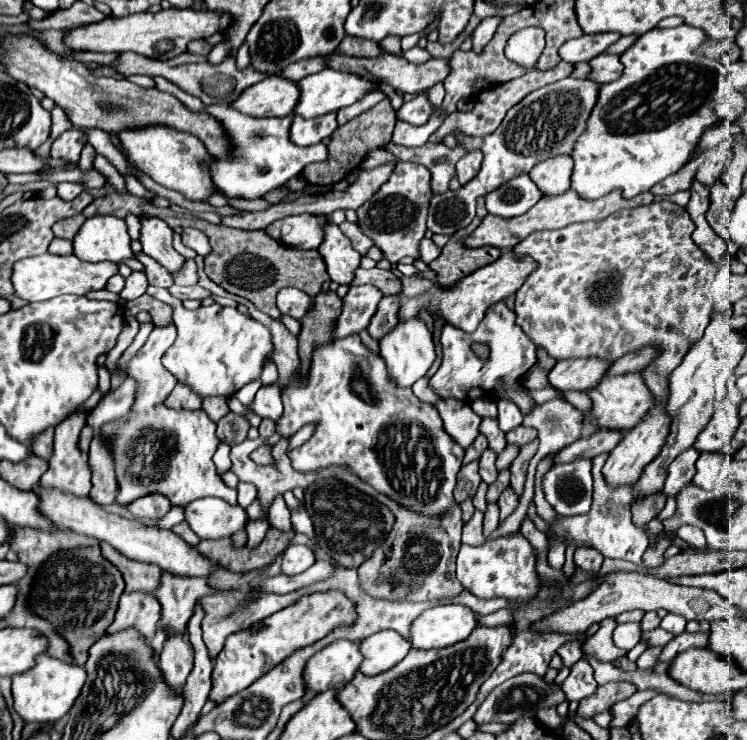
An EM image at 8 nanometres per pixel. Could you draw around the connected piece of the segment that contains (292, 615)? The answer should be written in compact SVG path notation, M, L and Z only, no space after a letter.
M323 591L301 597L297 603L273 613L271 617L253 625L253 629L245 629L227 637L223 651L215 659L213 669L213 689L209 699L215 703L223 703L227 697L247 689L275 665L279 665L287 655L323 639L335 627L347 627L355 621L355 607L341 591Z

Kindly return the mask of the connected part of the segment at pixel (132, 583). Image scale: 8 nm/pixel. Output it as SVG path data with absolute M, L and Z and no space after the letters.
M99 543L103 557L111 563L115 563L115 567L123 573L123 579L127 583L127 593L131 591L147 591L153 593L157 589L157 583L161 579L161 569L151 565L151 563L141 563L141 561L133 561L125 555L121 555L119 551L115 551L111 545L107 543Z

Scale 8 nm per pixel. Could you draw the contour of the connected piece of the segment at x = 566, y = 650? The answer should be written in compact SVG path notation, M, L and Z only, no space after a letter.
M573 641L573 643L565 643L557 653L561 655L563 665L569 667L569 669L571 669L571 667L573 667L581 657L583 657L583 651L581 651L581 647L579 647L577 641Z

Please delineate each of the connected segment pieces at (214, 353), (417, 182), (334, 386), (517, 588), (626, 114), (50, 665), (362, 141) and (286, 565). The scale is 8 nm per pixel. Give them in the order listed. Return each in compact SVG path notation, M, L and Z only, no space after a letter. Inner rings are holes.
M149 285L147 293L173 307L177 339L163 355L163 367L167 367L179 383L189 385L203 397L231 397L243 385L261 377L263 365L271 357L271 333L267 327L233 307L209 305L187 311L179 299L169 295L167 289Z
M397 163L389 181L357 209L361 231L373 239L373 243L383 251L383 255L395 265L401 257L419 259L419 243L425 237L425 219L429 201L433 197L429 185L429 171L417 163Z
M359 335L335 339L333 343L327 343L319 349L315 349L313 359L311 359L309 381L303 381L303 377L297 375L293 379L291 387L287 387L281 397L283 397L285 411L277 423L279 435L291 435L297 429L301 429L301 425L305 425L305 423L317 423L315 435L305 445L289 451L289 459L297 471L315 471L315 469L327 467L331 463L337 463L337 465L349 467L355 475L359 475L363 481L373 485L379 493L385 493L387 497L391 497L393 501L397 501L399 505L403 505L411 511L419 511L425 515L441 515L455 505L453 487L455 487L455 477L461 469L463 449L443 431L441 418L437 415L437 410L433 409L432 404L421 403L413 395L411 389L399 389L395 383L389 381L385 361L381 359L381 355L373 355L361 343ZM411 425L419 425L425 431L419 435L427 437L427 449L429 447L433 449L435 445L437 447L447 445L449 457L407 457L407 455L395 457L399 447L403 447L403 451L405 451L403 435L409 431Z
M517 533L499 539L487 539L479 547L461 545L457 555L457 579L477 597L505 597L511 601L531 599L539 589L539 577L535 571L535 551L529 541Z
M679 25L675 29L651 29L637 39L623 55L623 75L617 81L601 85L597 105L591 111L587 129L579 137L579 145L573 147L573 177L571 187L583 199L599 199L613 189L621 189L625 199L631 199L643 191L649 191L655 183L677 173L695 153L701 135L715 123L723 121L723 115L715 111L715 99L719 85L729 77L727 69L717 59L699 55L699 47L707 41L707 35L699 27Z
M47 653L39 655L39 659L35 663L37 665L31 671L25 671L25 673L13 677L11 691L13 691L13 699L15 699L15 711L25 721L55 723L57 719L61 719L71 709L71 705L79 697L87 673L81 665L53 659Z
M385 97L383 101L379 101L375 107L371 107L369 111L353 117L351 121L347 121L345 125L339 125L327 143L327 159L323 163L313 163L307 165L301 171L301 177L309 183L309 185L335 185L339 181L343 181L351 171L355 171L359 167L359 163L365 159L367 151L373 151L375 147L385 147L391 141L391 133L395 127L395 109L391 107L389 99Z
M291 545L283 553L283 563L281 563L281 573L283 575L297 575L309 569L315 563L315 555L309 547L305 545Z

